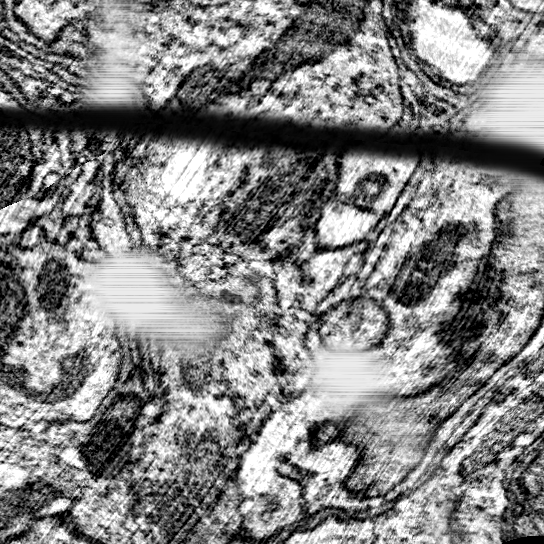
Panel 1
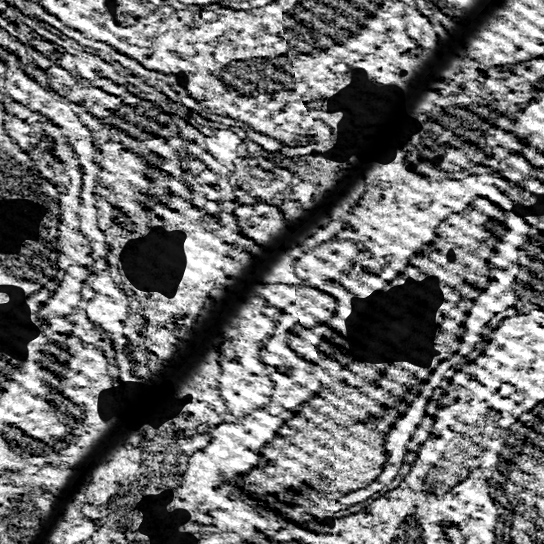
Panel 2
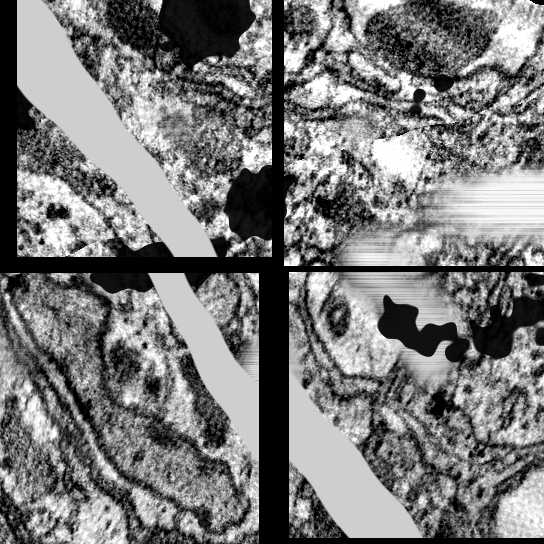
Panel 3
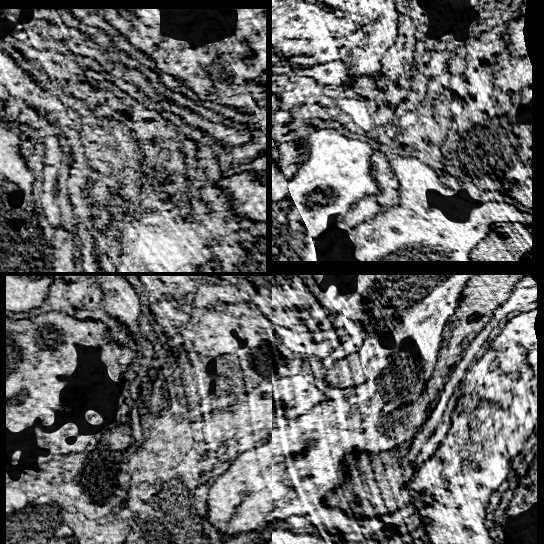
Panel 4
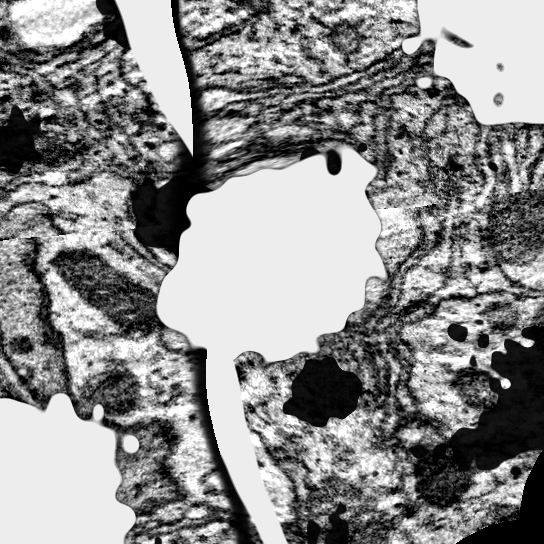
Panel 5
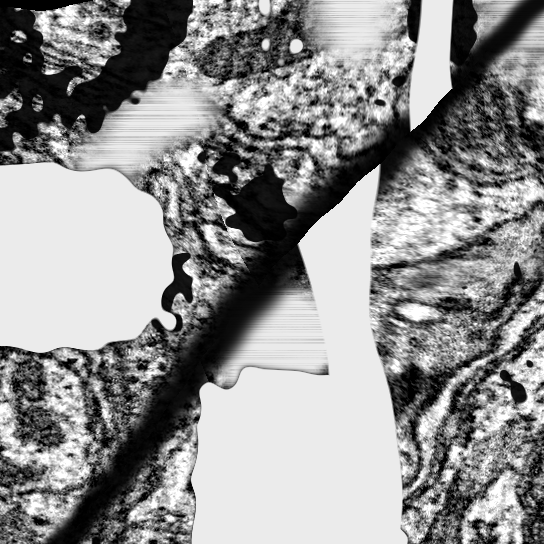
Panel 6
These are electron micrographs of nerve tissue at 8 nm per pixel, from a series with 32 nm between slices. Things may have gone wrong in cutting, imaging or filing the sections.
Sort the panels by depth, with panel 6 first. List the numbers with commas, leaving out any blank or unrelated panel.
6, 2, 1, 3, 5, 4

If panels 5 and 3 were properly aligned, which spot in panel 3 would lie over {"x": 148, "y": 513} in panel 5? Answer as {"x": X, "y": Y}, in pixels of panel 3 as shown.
{"x": 14, "y": 290}

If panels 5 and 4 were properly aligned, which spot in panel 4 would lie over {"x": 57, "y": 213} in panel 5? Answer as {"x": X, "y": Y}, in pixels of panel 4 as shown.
{"x": 477, "y": 228}

